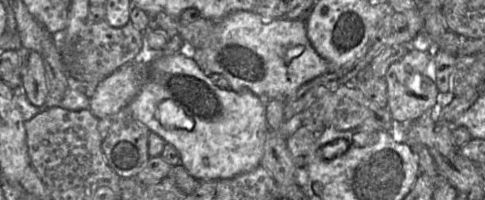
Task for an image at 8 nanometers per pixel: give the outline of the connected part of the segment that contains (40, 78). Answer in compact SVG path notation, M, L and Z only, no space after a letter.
M26 49L17 50L21 53L26 53L26 67L21 65L21 77L22 77L22 91L31 104L36 107L42 108L45 106L46 98L48 95L46 71L42 55L35 51L29 51Z

